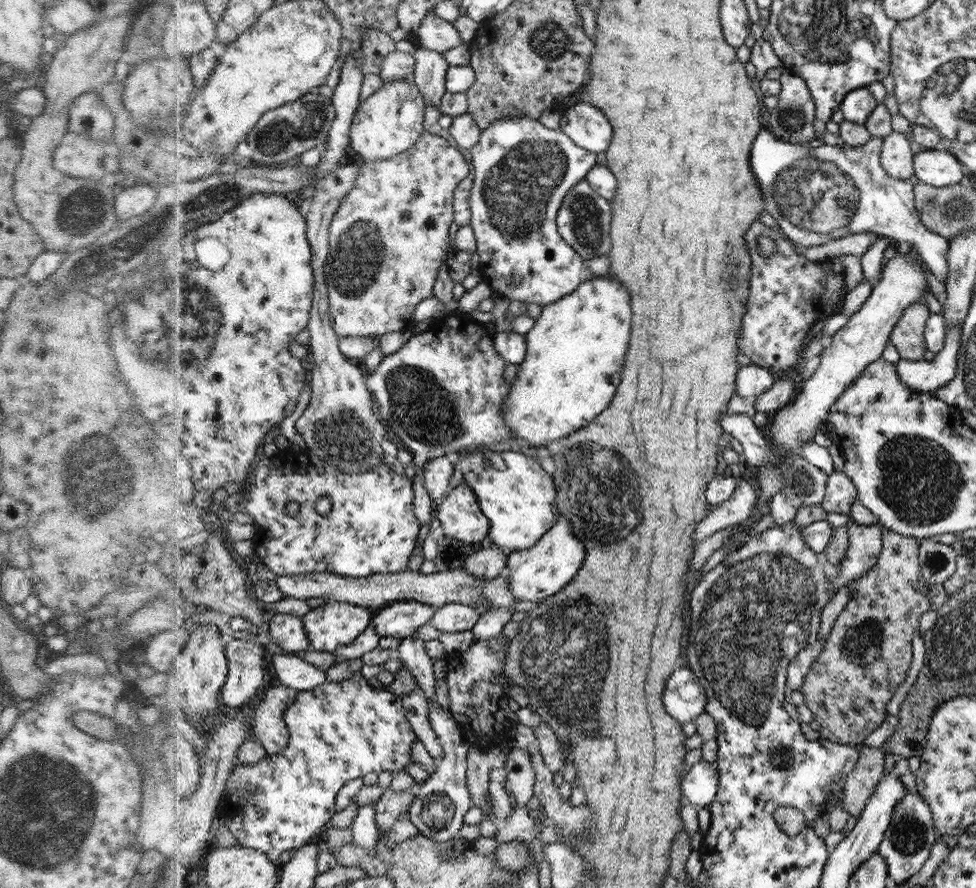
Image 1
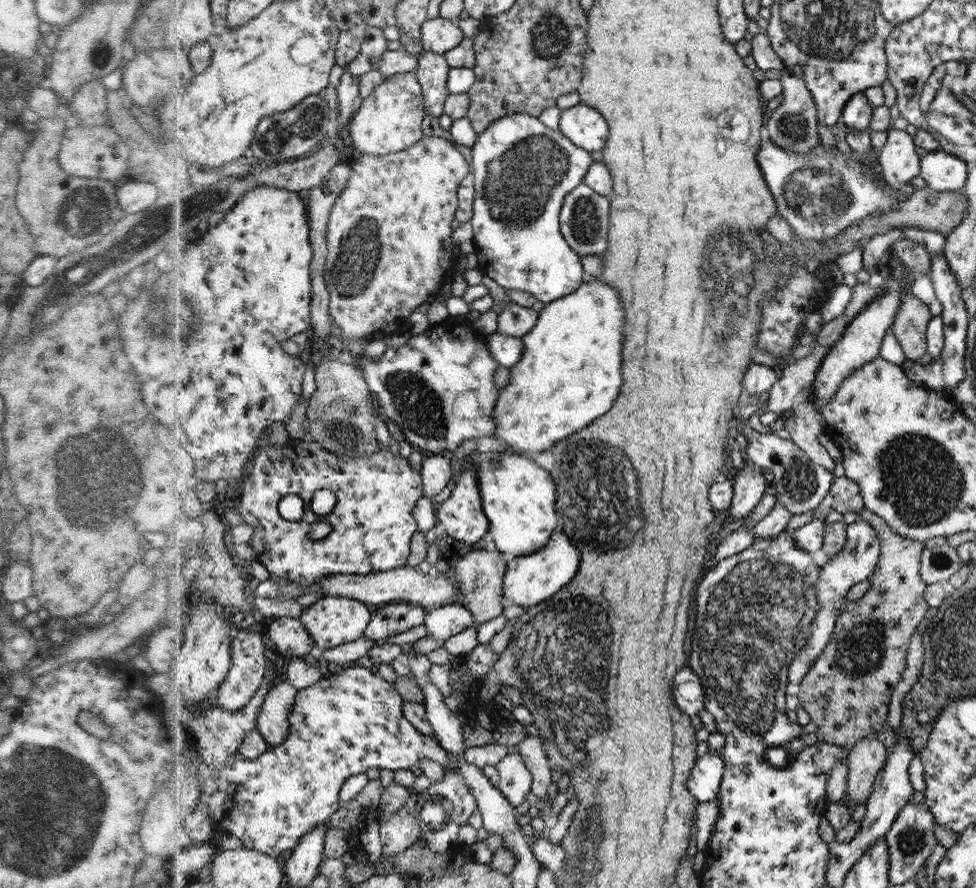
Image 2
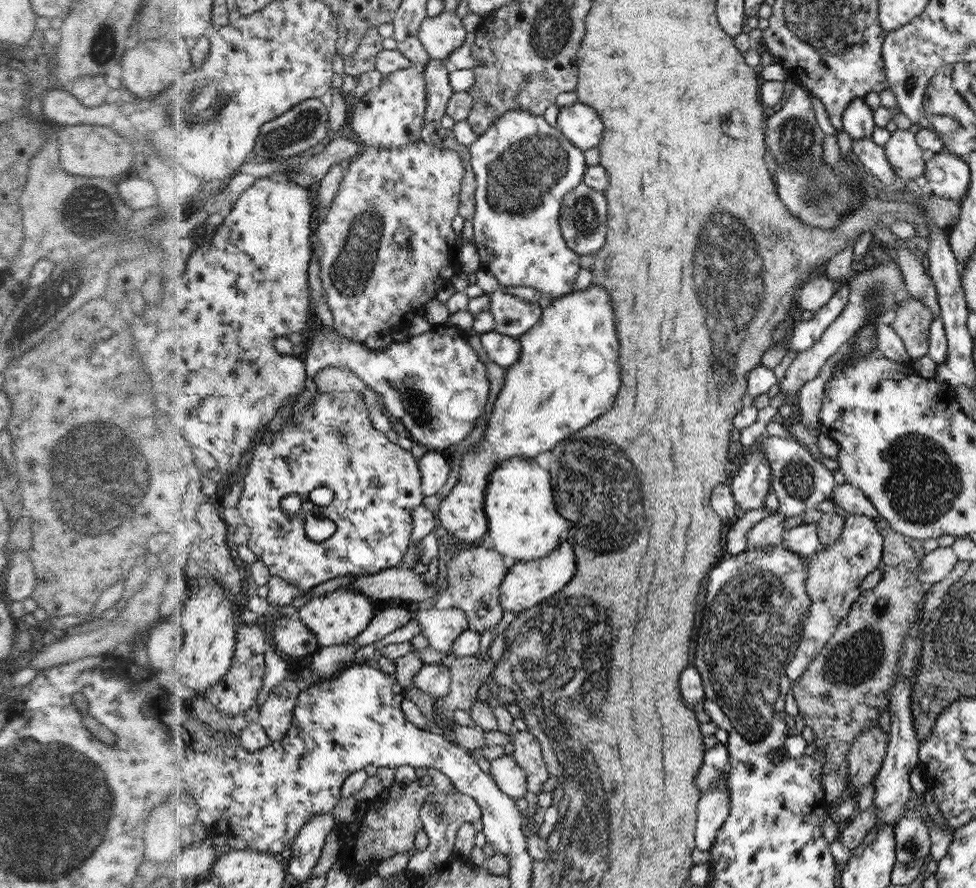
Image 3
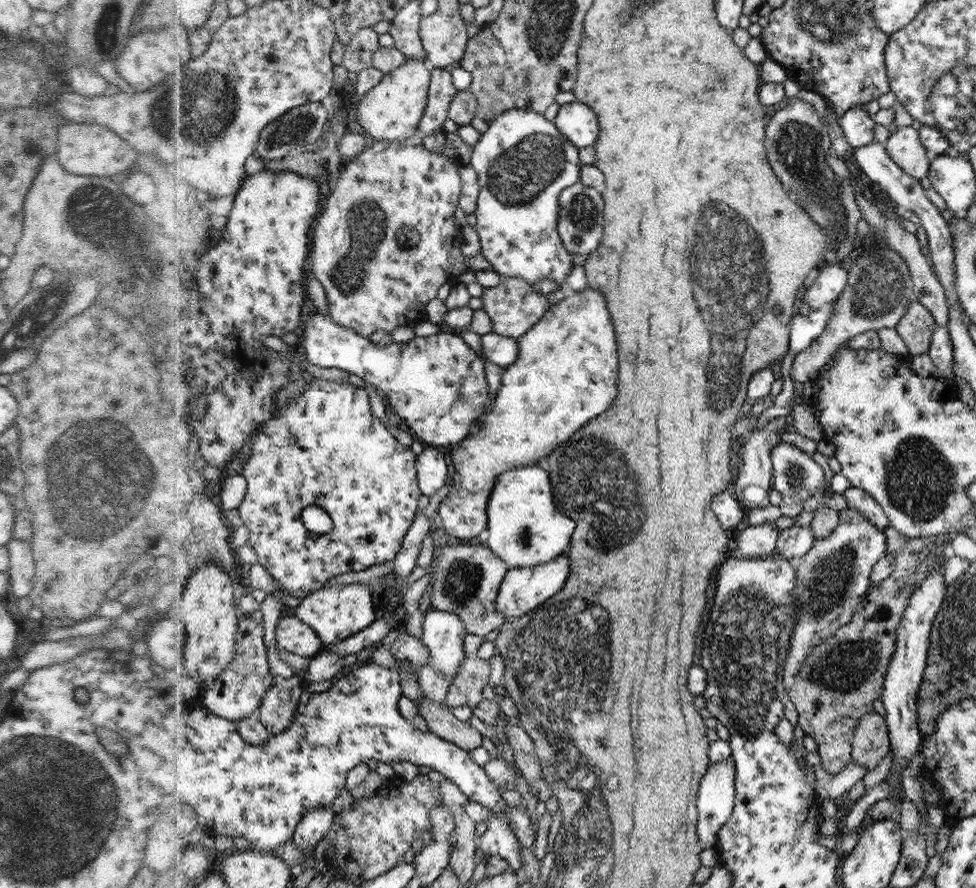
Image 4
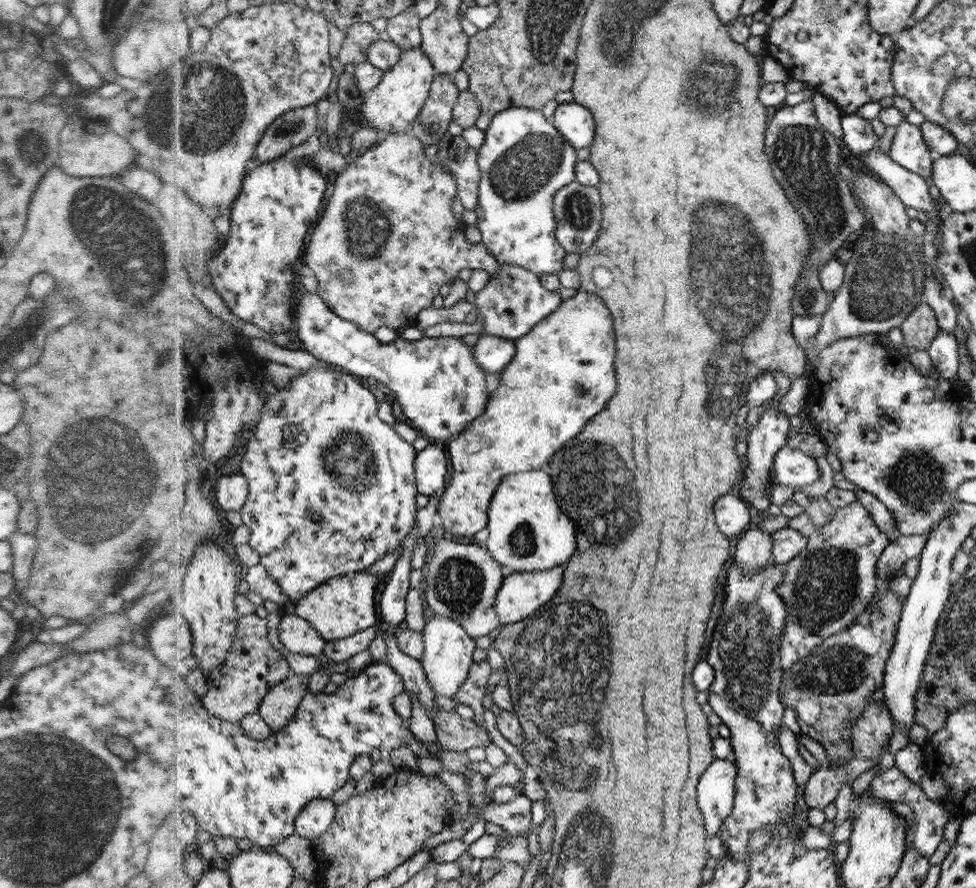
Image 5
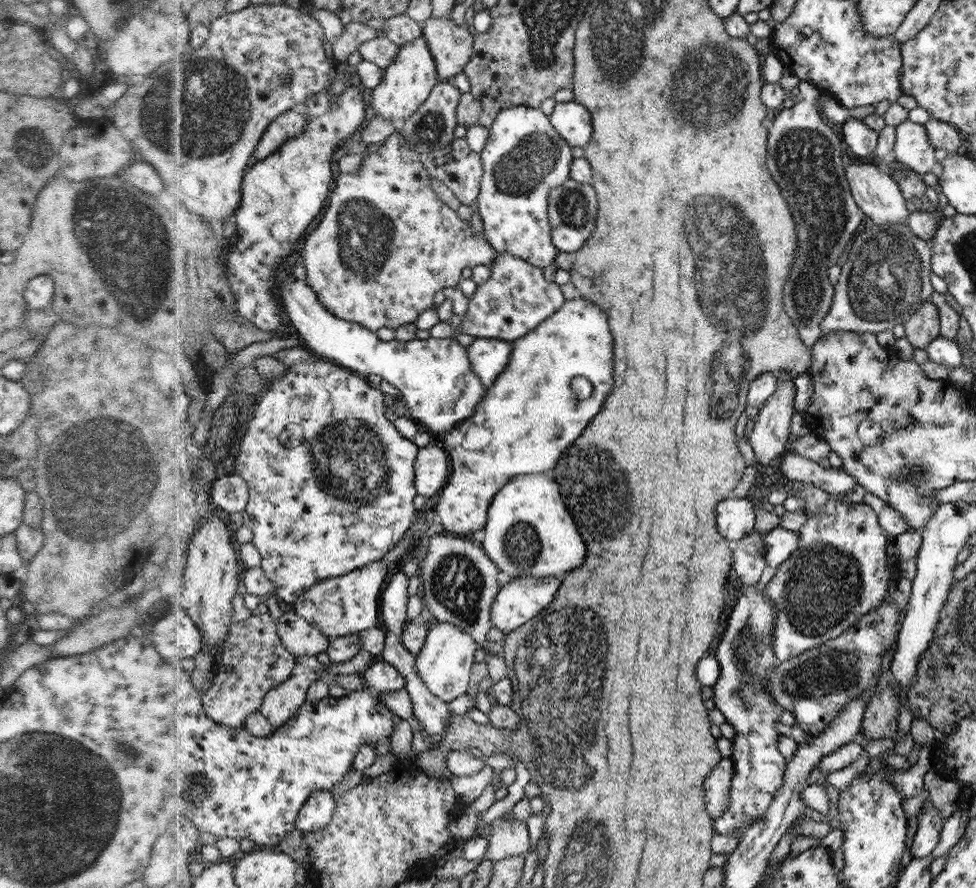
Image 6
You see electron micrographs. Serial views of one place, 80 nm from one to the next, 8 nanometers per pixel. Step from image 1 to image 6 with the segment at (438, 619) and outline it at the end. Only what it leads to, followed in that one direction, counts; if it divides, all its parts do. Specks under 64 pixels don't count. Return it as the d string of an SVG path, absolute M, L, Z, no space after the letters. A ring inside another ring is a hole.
M438 621L428 629L424 646L417 655L418 668L420 668L420 678L426 688L434 693L440 700L448 702L462 696L467 692L469 685L471 667L474 662L474 652L482 649L471 636L471 633L464 632L455 624Z

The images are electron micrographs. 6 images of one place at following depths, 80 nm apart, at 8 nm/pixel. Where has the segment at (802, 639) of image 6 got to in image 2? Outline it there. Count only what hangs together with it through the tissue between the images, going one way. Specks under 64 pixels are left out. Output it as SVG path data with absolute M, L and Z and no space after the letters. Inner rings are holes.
M861 520L847 526L844 548L838 554L830 556L828 563L821 566L819 579L815 584L819 597L819 610L811 624L809 641L795 655L794 662L791 664L790 675L788 675L790 684L800 684L808 670L814 665L815 660L826 650L827 644L831 642L834 634L835 622L839 614L844 612L850 604L847 600L848 591L851 590L852 586L866 580L876 572L881 554L882 542L874 526Z

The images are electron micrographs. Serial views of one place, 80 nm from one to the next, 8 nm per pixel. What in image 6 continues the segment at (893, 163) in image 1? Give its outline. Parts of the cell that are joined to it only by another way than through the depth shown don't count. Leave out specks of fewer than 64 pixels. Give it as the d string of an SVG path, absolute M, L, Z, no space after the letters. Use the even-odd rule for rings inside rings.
M904 121L895 126L895 160L909 166L920 176L930 172L936 164L936 148L930 143L924 124Z

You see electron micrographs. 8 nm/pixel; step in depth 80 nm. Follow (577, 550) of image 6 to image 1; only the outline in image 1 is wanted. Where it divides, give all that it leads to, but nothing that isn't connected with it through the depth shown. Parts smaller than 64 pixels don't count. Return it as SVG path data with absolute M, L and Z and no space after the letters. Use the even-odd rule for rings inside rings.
M517 450L466 451L454 456L453 463L456 472L462 472L465 483L474 489L482 514L491 525L489 537L497 548L510 553L533 547L554 526L556 516L552 512L552 500L556 496L555 482L534 458L518 454Z

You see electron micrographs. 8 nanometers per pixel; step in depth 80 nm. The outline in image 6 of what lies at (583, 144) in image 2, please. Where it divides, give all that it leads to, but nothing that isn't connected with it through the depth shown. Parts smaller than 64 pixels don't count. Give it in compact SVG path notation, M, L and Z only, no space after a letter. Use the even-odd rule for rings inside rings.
M576 101L558 102L551 115L552 124L568 144L585 149L594 134L591 111Z

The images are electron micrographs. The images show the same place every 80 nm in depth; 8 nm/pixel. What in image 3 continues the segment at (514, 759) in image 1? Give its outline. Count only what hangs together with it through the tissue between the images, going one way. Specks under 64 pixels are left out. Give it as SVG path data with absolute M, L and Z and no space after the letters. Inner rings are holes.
M503 754L491 761L489 772L498 787L515 800L527 792L527 776L524 769L514 760L513 755Z

